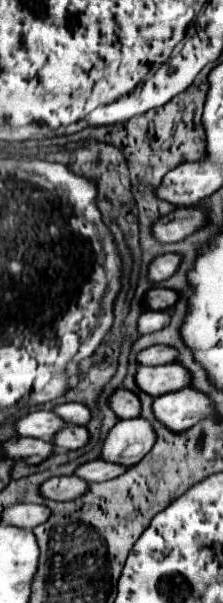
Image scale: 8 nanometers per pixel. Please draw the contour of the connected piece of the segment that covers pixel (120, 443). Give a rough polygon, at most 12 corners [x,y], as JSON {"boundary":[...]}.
{"boundary":[[118,420],[100,458],[134,466],[154,444],[150,422]]}

